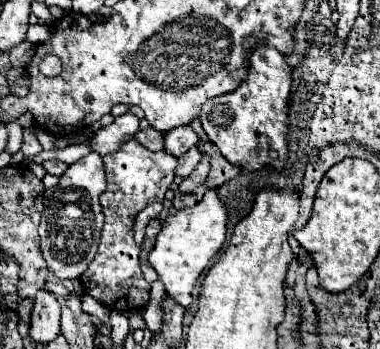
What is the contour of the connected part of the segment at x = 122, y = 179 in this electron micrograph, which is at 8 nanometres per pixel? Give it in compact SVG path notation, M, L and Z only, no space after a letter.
M133 138L125 142L119 152L107 154L103 158L103 164L105 164L107 188L99 196L99 200L103 206L105 226L99 238L99 250L89 268L85 270L85 274L81 274L81 284L89 296L99 300L109 310L119 310L119 312L143 310L149 302L151 284L143 278L139 268L139 246L135 244L131 234L133 222L135 216L145 206L165 200L165 192L175 178L177 158L173 158L165 150L149 152Z

